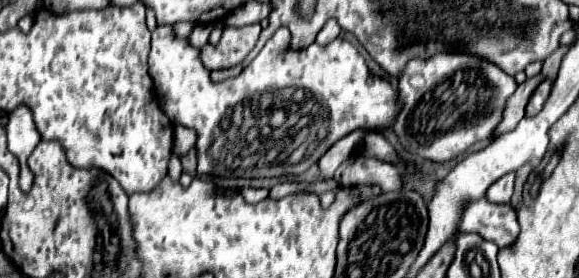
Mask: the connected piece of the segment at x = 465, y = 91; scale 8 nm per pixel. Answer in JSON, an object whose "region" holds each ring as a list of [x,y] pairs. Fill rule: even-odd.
{"region":[[[448,50],[428,60],[414,58],[398,76],[402,112],[398,114],[394,132],[410,154],[432,162],[448,162],[464,154],[472,144],[494,136],[506,100],[516,92],[516,86],[514,76],[502,72],[494,62],[468,52]],[[462,68],[464,80],[458,76]]]}

